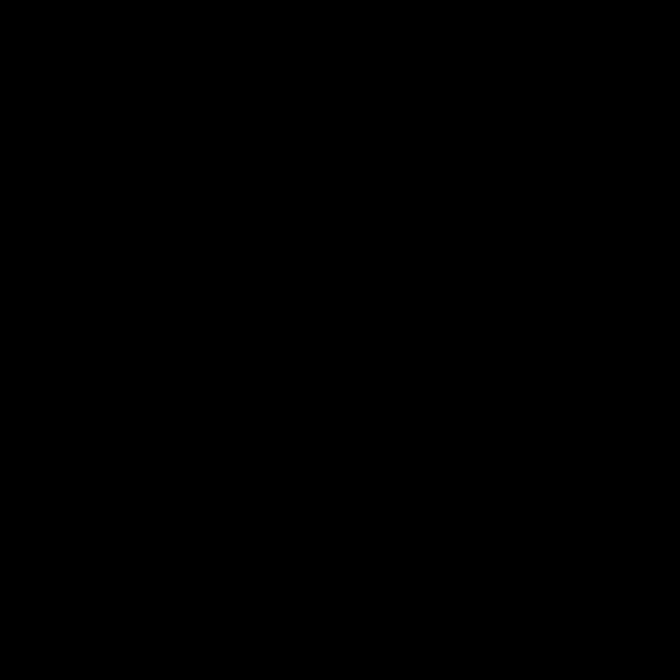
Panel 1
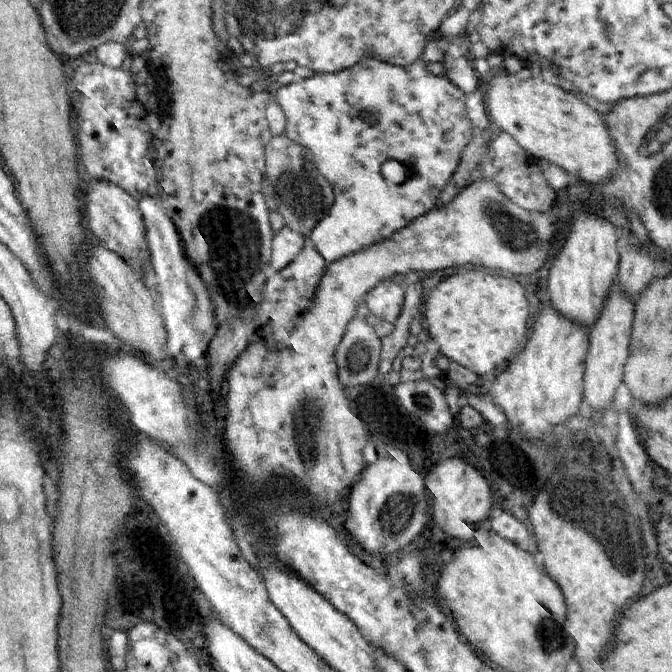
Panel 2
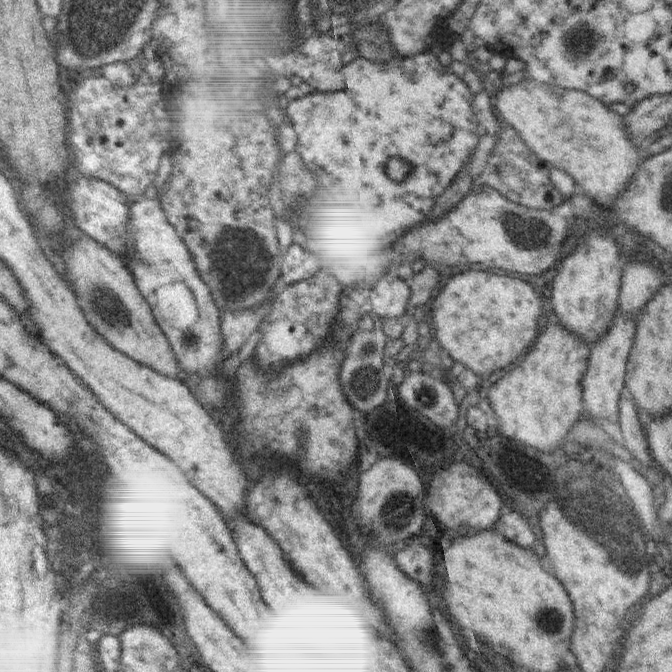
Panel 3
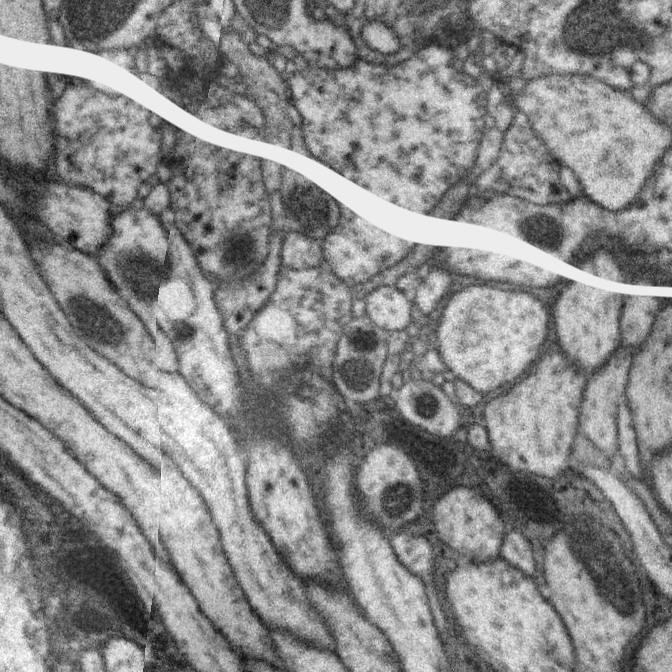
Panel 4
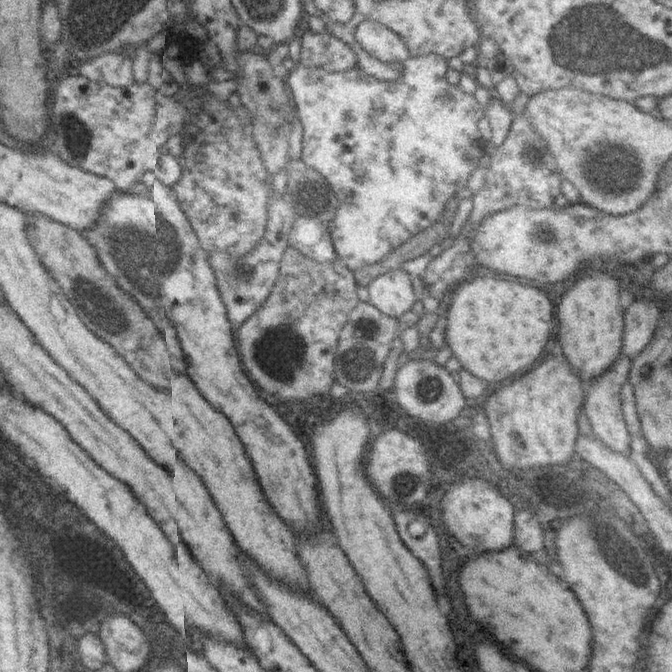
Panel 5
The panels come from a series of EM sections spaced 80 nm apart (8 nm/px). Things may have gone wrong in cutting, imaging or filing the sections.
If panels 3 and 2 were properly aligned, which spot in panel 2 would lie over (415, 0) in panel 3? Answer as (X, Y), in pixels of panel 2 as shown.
(412, 3)

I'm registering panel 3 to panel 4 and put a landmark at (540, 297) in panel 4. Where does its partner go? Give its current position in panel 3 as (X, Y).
(539, 289)

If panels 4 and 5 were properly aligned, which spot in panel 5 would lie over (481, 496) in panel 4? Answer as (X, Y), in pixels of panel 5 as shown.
(485, 480)

